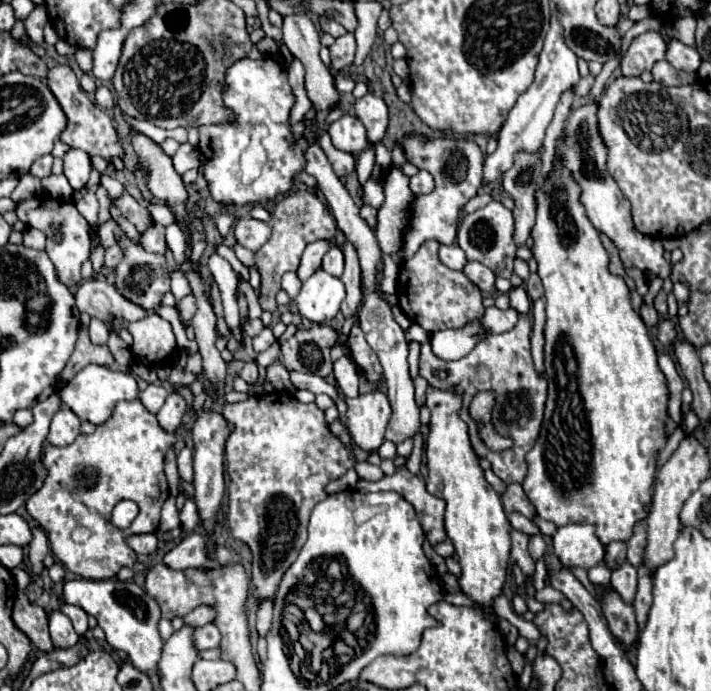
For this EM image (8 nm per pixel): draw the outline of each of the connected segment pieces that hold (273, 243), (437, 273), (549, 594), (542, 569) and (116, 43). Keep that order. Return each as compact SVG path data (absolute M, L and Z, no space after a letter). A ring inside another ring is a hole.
M310 191L290 193L288 197L284 197L276 205L276 209L272 213L272 237L256 251L256 267L262 275L259 303L264 311L274 313L278 309L276 291L280 289L280 279L286 271L298 269L304 247L312 241L318 241L318 239L326 239L334 246L336 233L337 224L332 217L332 213L330 213L330 207L326 203L322 203Z
M436 241L422 243L418 253L404 261L398 273L396 297L404 315L424 331L456 329L484 313L480 289L462 271L452 271L440 263Z
M546 585L542 591L536 591L534 593L534 599L536 601L540 601L540 603L552 603L552 601L556 601L556 603L560 603L564 609L572 609L572 605L570 605L570 601L560 593L560 591L556 591L554 587L550 587L550 585Z
M540 559L540 561L536 563L536 571L534 571L534 575L532 575L532 583L534 583L536 589L542 589L542 587L546 585L546 573L548 573L546 563L544 563L544 559Z
M118 29L100 33L98 45L94 47L94 69L92 69L92 75L96 79L100 81L112 79L120 59L122 43L124 43L124 33Z

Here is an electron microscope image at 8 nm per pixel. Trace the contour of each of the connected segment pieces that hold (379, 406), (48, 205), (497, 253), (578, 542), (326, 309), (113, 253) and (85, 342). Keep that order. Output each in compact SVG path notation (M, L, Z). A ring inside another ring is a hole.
M376 389L356 399L346 399L348 403L348 431L354 445L372 453L384 441L386 425L392 417L392 407L384 391Z
M38 195L24 199L16 205L16 215L28 227L36 227L46 235L46 253L52 259L58 277L64 285L78 285L82 281L80 267L90 257L90 227L88 221L78 213L72 201L54 201L50 197Z
M490 201L486 207L468 213L458 225L458 245L466 253L468 259L480 261L488 269L492 269L500 277L512 275L512 263L516 259L516 245L514 245L514 217L500 201Z
M564 525L554 537L554 553L564 567L596 567L604 557L604 545L596 537L594 525Z
M318 269L310 279L304 281L296 303L302 317L314 323L328 323L340 311L344 297L346 291L342 281L338 277L332 277L324 269Z
M112 245L110 249L106 249L106 253L104 253L104 265L108 269L114 269L120 259L122 259L122 249L118 245Z
M80 329L80 337L76 341L76 349L74 349L68 365L64 367L60 379L62 381L70 381L88 363L100 363L100 365L112 367L116 361L110 355L110 351L108 351L106 345L94 345L94 343L90 343L86 329Z

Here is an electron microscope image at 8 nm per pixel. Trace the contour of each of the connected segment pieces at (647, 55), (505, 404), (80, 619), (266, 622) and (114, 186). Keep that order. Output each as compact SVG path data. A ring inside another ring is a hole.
M646 31L630 43L630 47L620 63L622 75L638 77L642 71L650 71L656 61L662 61L664 55L666 55L664 37L658 31Z
M518 315L518 323L514 325L514 329L500 333L500 335L488 335L486 339L482 339L468 355L464 355L462 359L456 361L442 361L432 353L430 341L420 345L420 375L428 381L430 387L434 389L458 389L458 393L462 393L462 409L460 409L460 417L466 421L468 425L468 433L472 449L478 457L484 457L490 461L492 471L504 481L524 481L526 473L528 473L528 465L526 465L526 453L532 449L538 431L540 431L540 423L542 423L542 413L544 413L544 401L546 401L546 383L540 381L540 375L534 371L534 363L530 357L530 321L528 315ZM434 369L446 369L448 377L444 381L438 381L432 371ZM482 389L492 389L496 391L496 407L492 411L492 423L496 427L496 431L500 435L508 435L514 439L514 445L502 453L494 453L488 451L486 445L480 441L478 433L476 433L476 423L470 419L468 415L468 403L470 399L482 391Z
M64 603L64 605L60 607L60 611L70 617L70 621L72 621L72 625L74 625L74 629L76 629L78 635L84 635L84 633L86 633L86 629L88 629L88 615L86 615L84 609L78 609L76 605Z
M264 597L258 603L258 623L256 629L260 635L266 635L266 631L270 629L270 621L272 621L272 599Z
M102 173L102 177L100 177L100 185L108 191L110 199L116 199L116 197L122 193L122 183L118 183L116 177L112 177L112 175L108 175L108 173Z

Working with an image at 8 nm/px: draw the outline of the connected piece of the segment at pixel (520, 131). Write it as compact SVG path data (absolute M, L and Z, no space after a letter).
M554 7L552 19L550 19L550 31L548 31L548 35L544 39L544 49L540 53L540 63L536 67L534 83L518 97L516 105L508 113L506 123L502 125L500 135L498 135L498 149L484 159L482 185L494 183L504 171L508 171L512 167L512 157L518 151L540 151L546 127L550 125L550 121L554 117L554 109L556 109L562 93L568 91L570 87L574 87L580 81L576 59L578 57L574 55L574 51L564 41L564 29L562 29L562 25L558 21L558 9Z

